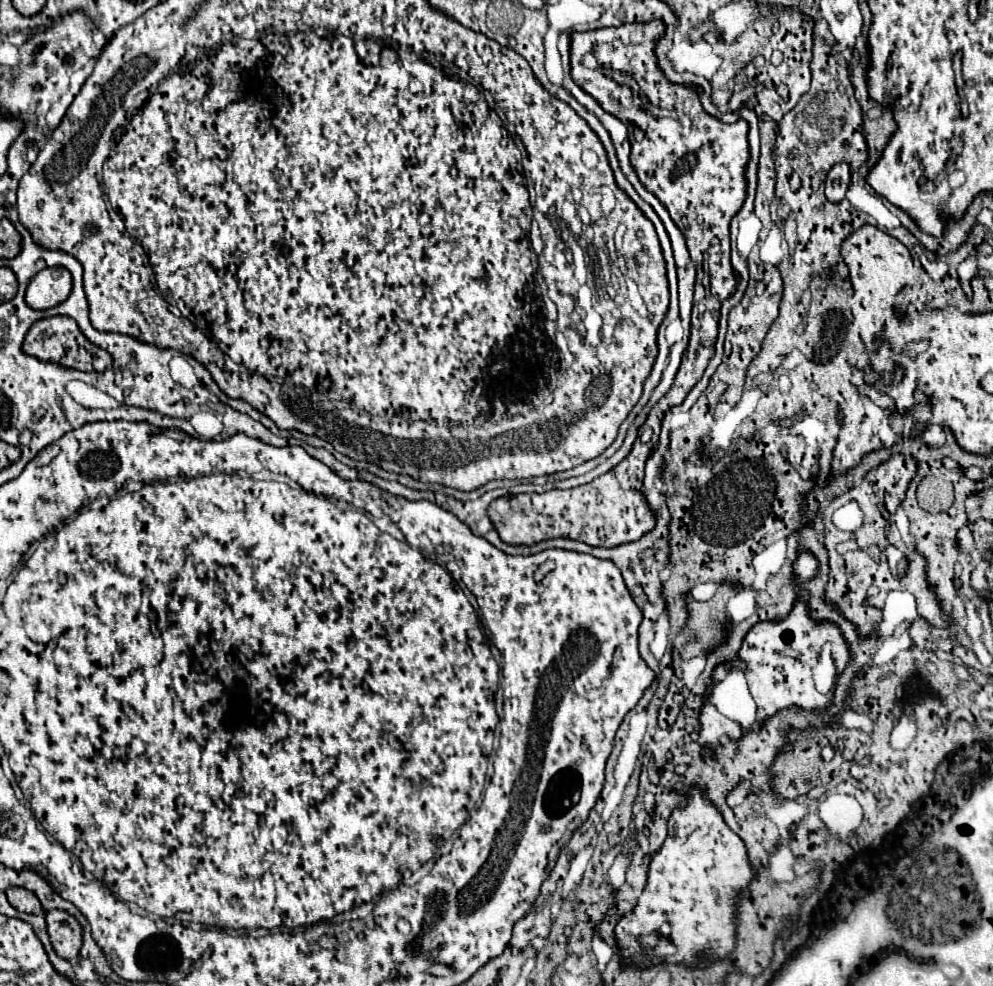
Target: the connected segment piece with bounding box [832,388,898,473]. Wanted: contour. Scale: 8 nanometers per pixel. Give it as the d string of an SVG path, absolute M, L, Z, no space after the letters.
M857 388L848 389L848 393L844 395L843 402L840 404L840 423L842 423L842 429L838 435L838 445L834 449L832 473L848 471L856 463L860 463L860 459L866 453L882 447L892 447L898 441L898 434L890 429L890 423L888 423L888 411L884 411L869 398L861 395Z

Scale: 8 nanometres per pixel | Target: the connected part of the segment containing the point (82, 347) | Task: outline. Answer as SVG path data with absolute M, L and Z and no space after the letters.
M58 315L58 317L50 317L50 319L40 319L36 321L22 343L22 351L28 355L34 355L42 361L52 361L52 363L60 363L72 369L80 369L80 371L106 371L112 365L112 357L108 351L100 349L98 345L90 343L80 327L76 325L74 319Z

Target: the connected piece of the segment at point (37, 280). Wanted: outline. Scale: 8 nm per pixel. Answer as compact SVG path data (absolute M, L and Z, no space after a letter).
M64 267L42 269L28 285L26 303L32 309L50 309L66 301L72 291L72 275Z

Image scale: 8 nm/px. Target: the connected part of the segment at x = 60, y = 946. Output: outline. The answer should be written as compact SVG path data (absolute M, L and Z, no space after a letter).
M58 909L48 911L46 929L58 957L66 961L78 959L78 953L82 947L82 927L72 915Z

